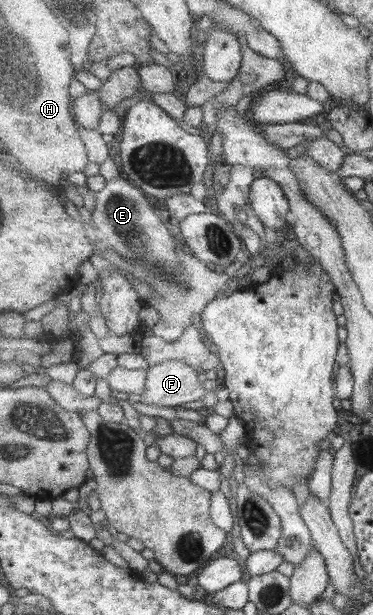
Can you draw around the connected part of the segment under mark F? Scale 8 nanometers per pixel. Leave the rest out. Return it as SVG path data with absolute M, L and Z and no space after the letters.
M169 360L148 370L147 389L141 403L169 408L201 401L207 396L199 372L181 360Z

